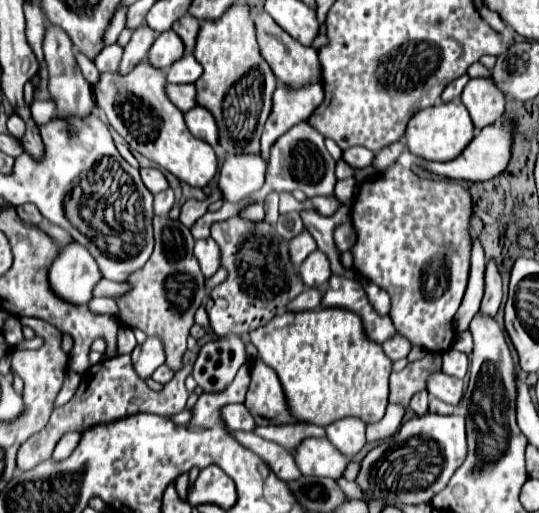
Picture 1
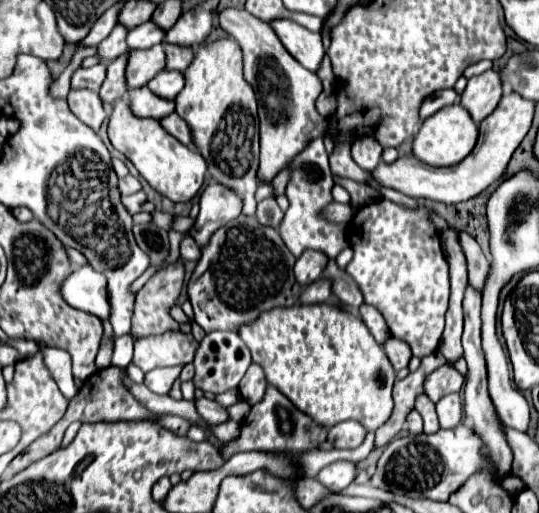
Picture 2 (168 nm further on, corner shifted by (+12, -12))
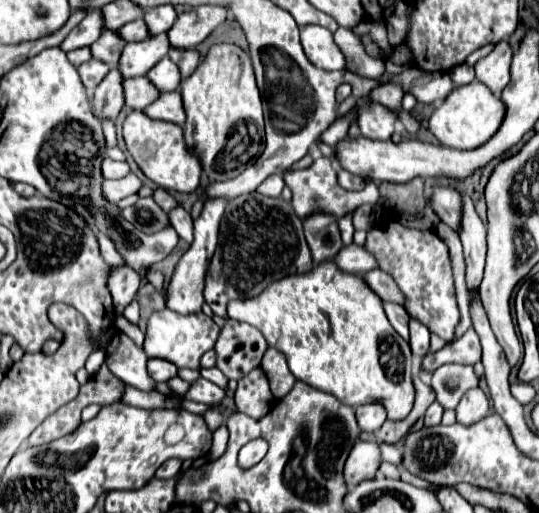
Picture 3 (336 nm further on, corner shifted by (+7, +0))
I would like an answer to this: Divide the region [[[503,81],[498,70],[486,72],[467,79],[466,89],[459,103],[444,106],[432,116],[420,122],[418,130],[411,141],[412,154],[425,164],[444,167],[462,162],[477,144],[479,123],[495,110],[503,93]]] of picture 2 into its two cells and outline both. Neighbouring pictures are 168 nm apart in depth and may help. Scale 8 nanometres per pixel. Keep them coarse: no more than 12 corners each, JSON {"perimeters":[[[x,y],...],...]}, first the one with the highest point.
{"perimeters":[[[501,73],[467,79],[459,104],[480,123],[498,105]],[[463,104],[420,122],[412,154],[425,164],[462,162],[479,123]]]}

